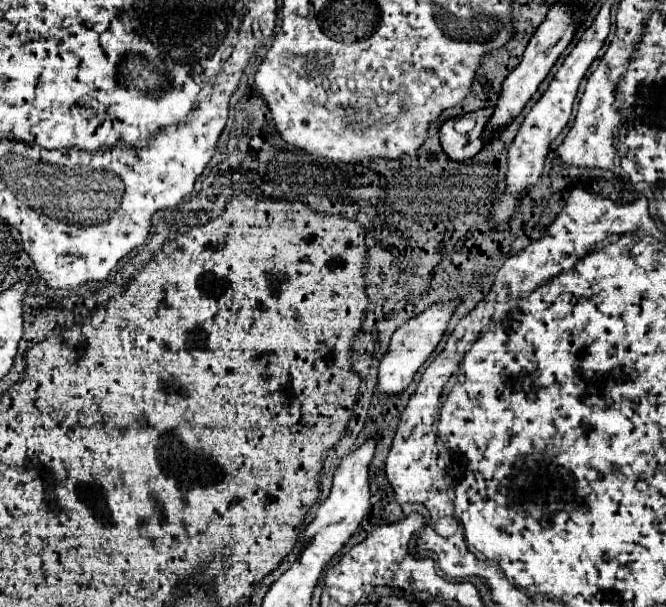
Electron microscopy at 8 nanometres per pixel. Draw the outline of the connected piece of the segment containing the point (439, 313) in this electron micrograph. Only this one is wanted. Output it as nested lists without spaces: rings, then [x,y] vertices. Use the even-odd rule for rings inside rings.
[[[450,300],[450,302],[434,302],[430,304],[426,310],[422,310],[418,316],[406,320],[392,336],[388,350],[384,352],[382,360],[380,360],[380,368],[378,368],[378,392],[386,394],[386,396],[398,396],[402,394],[408,384],[412,382],[414,374],[420,370],[420,366],[428,360],[428,356],[434,352],[434,348],[438,346],[438,342],[442,340],[446,326],[452,318],[452,314],[456,312],[458,302]]]

